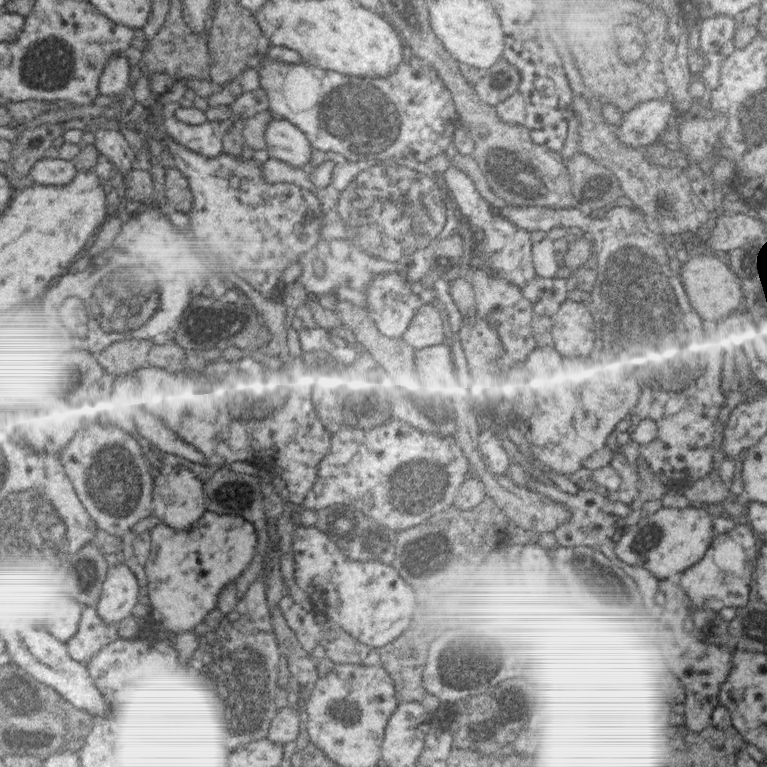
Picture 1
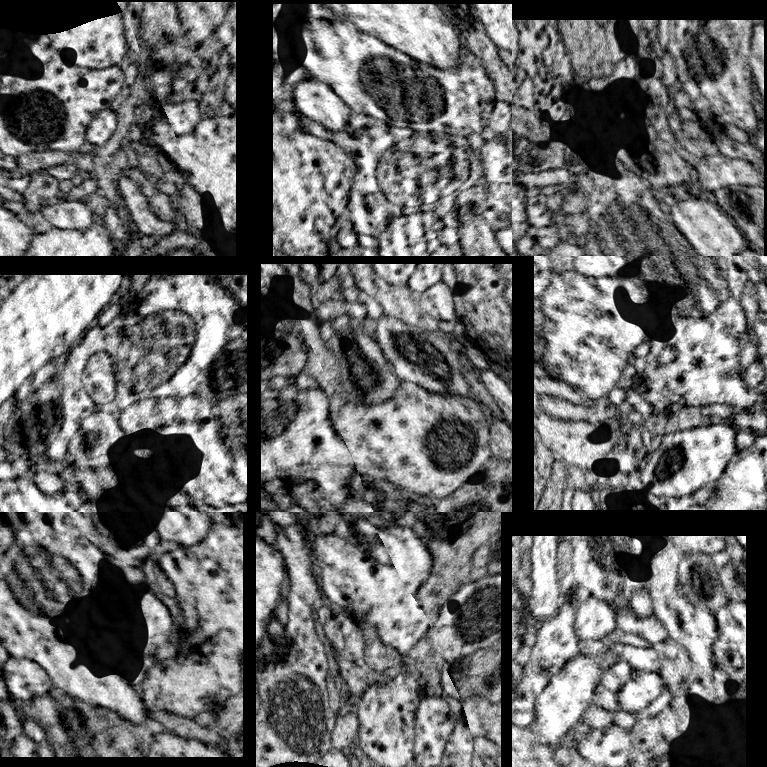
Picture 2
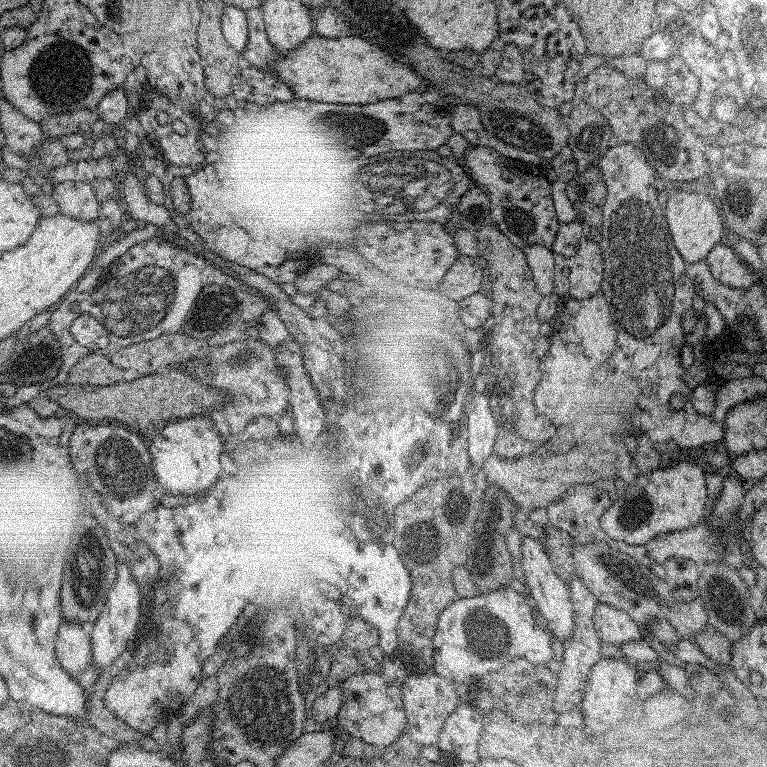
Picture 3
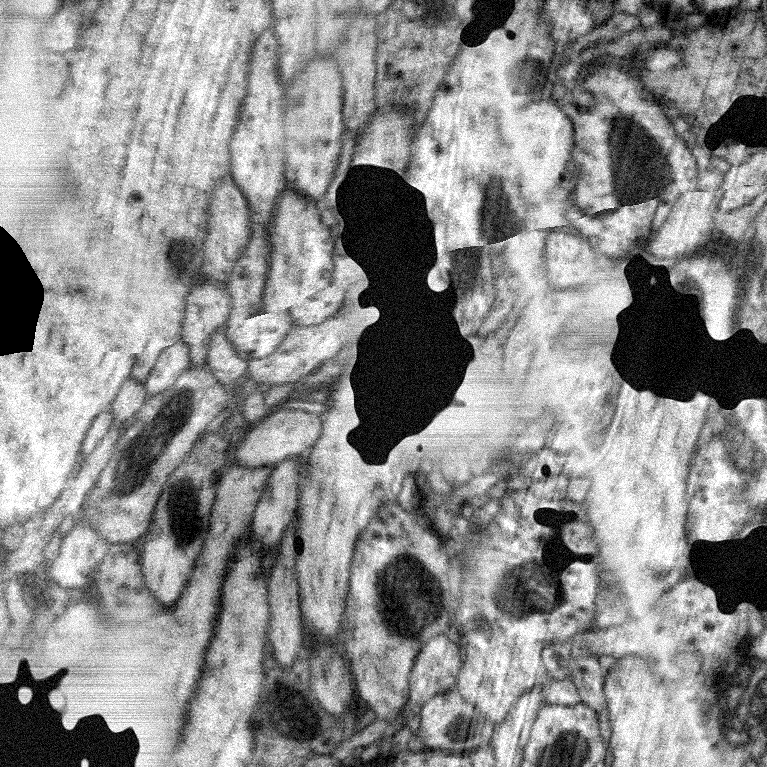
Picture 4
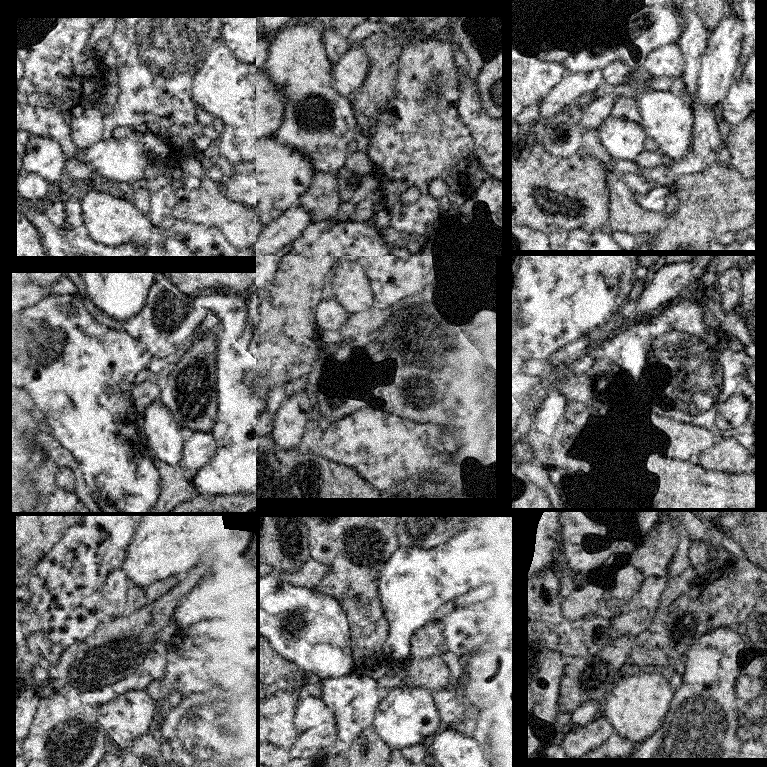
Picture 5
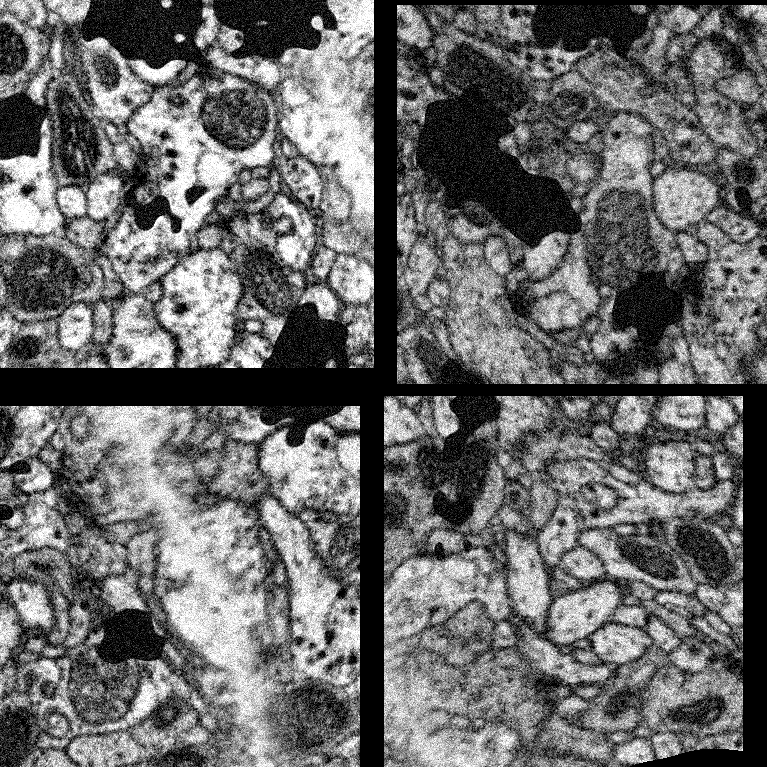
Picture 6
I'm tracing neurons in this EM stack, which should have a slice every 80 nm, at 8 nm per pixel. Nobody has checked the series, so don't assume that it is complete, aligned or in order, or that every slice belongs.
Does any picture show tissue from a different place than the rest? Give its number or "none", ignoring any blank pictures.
4

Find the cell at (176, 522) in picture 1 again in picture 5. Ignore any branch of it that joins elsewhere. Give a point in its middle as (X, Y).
(117, 277)

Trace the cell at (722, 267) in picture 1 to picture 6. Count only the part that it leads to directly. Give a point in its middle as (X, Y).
(686, 199)

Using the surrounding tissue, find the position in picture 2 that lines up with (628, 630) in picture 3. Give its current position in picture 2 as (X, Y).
(608, 618)

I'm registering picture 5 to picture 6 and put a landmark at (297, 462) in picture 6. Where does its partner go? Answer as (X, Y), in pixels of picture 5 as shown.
(270, 185)

